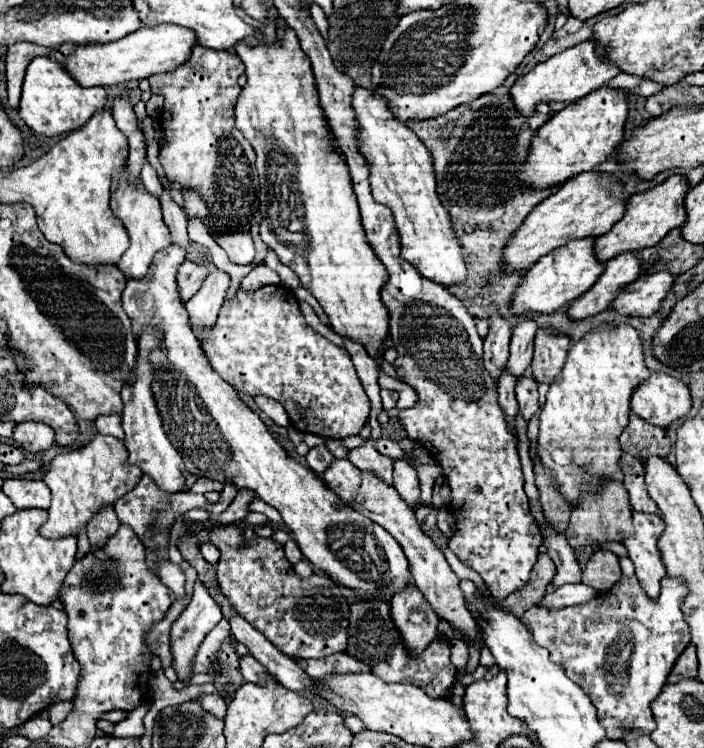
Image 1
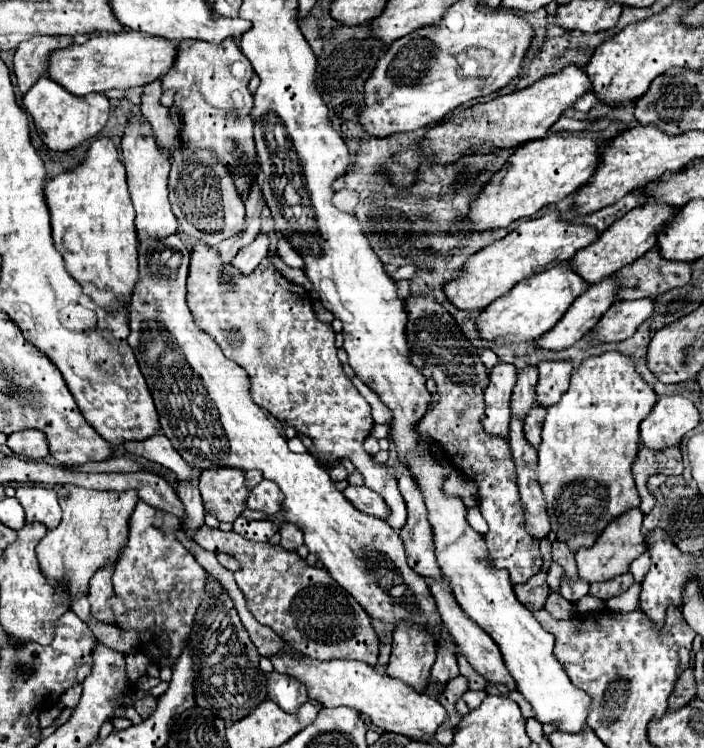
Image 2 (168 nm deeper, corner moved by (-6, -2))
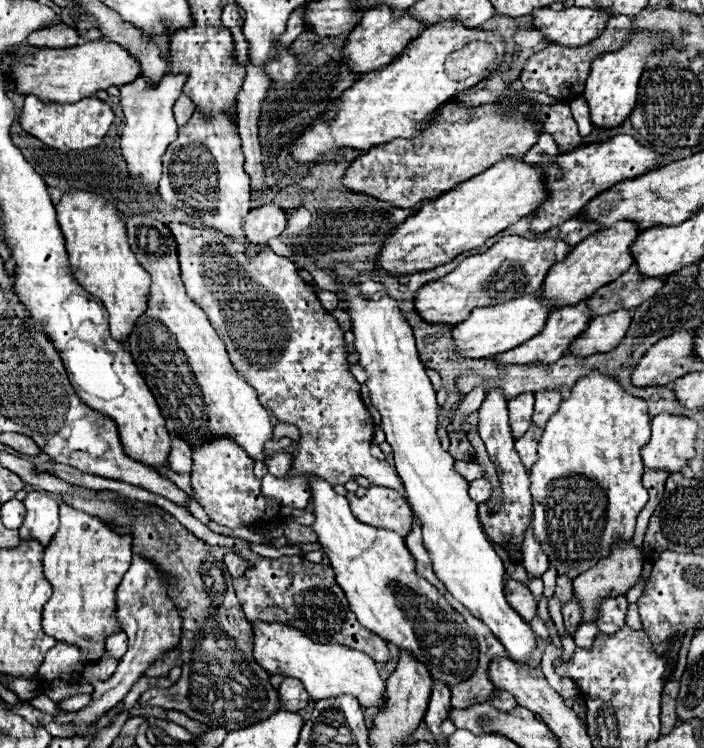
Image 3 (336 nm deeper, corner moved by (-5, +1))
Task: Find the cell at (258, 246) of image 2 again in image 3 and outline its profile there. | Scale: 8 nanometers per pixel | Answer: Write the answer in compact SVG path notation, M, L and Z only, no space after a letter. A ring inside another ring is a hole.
M265 204L249 212L243 222L245 236L251 242L269 242L271 238L279 236L287 226L285 210L275 204Z

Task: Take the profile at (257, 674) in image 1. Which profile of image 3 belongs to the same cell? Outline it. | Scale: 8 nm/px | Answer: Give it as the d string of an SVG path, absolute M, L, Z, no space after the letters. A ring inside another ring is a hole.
M283 678L277 692L279 692L281 708L291 710L291 712L303 710L307 706L307 702L309 702L309 694L305 692L301 680L297 680L297 678Z

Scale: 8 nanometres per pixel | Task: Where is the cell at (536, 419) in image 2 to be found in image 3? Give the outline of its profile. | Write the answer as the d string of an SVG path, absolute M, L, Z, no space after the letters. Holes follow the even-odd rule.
M531 424L529 430L521 438L515 440L515 448L527 470L537 462L537 442L539 442L541 434L543 434L543 428L539 428L537 424Z

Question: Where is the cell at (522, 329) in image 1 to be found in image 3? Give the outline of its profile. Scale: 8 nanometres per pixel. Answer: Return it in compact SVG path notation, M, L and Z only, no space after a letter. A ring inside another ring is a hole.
M523 392L509 400L509 424L515 438L527 432L533 416L533 402L535 398L531 392Z

